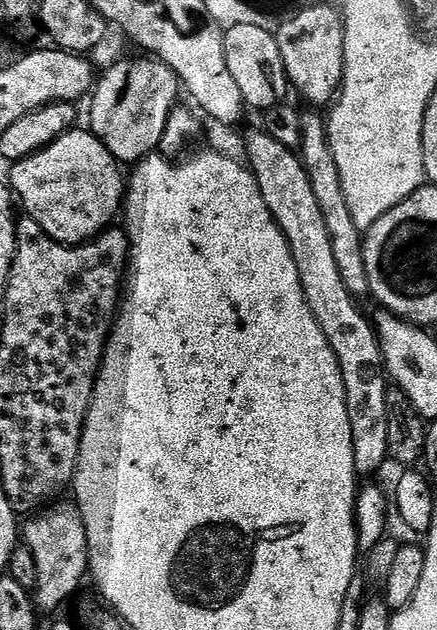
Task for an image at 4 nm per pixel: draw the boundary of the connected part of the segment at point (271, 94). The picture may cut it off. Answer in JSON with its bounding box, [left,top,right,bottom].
[224,24,288,110]

